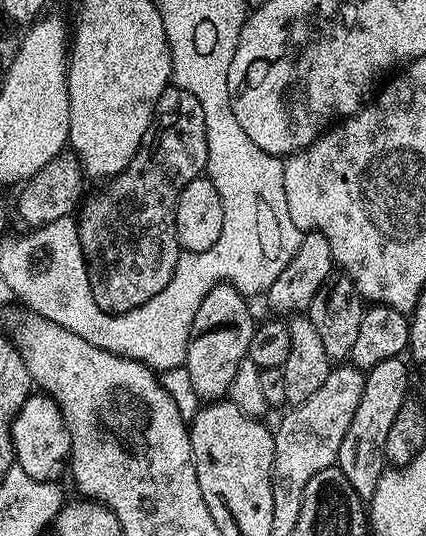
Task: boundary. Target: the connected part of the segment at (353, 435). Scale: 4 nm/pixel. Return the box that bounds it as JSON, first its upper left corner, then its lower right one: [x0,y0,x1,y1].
[336,357,409,501]

